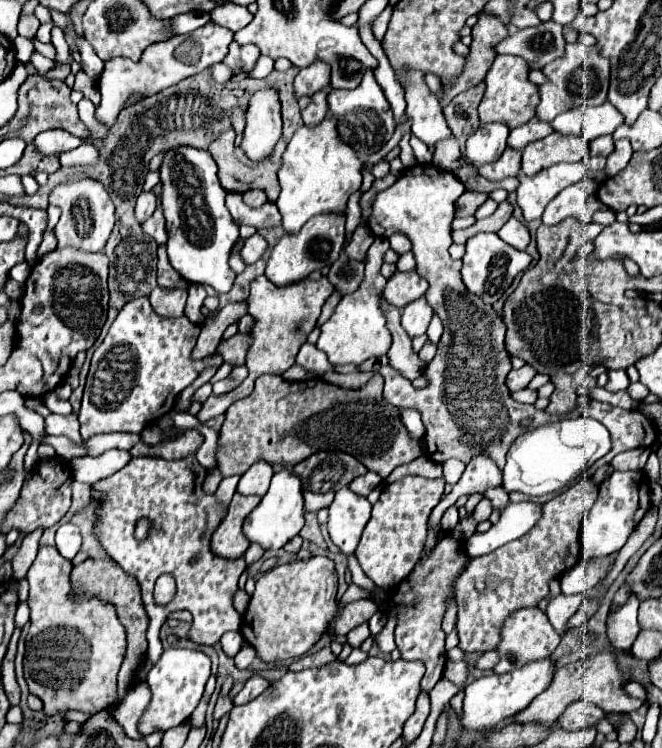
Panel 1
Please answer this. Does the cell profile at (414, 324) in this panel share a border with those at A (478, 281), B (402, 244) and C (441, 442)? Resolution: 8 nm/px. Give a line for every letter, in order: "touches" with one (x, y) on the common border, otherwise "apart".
A: apart
B: apart
C: touches (429, 304)

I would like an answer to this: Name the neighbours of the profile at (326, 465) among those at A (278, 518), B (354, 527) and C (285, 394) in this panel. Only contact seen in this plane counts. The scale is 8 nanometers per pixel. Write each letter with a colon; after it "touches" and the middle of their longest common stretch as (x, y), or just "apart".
A: touches (301, 487)
B: touches (335, 493)
C: touches (334, 450)

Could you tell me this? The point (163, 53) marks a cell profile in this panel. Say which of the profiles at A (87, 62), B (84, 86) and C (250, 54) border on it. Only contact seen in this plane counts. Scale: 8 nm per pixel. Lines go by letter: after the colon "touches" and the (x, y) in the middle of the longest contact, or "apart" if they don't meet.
A: touches (101, 71)
B: touches (98, 92)
C: touches (227, 51)

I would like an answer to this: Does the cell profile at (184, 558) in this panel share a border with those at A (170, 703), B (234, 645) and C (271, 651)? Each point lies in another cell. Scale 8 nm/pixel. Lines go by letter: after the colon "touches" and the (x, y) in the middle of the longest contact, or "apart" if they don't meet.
A: touches (159, 657)
B: touches (227, 631)
C: touches (243, 622)

